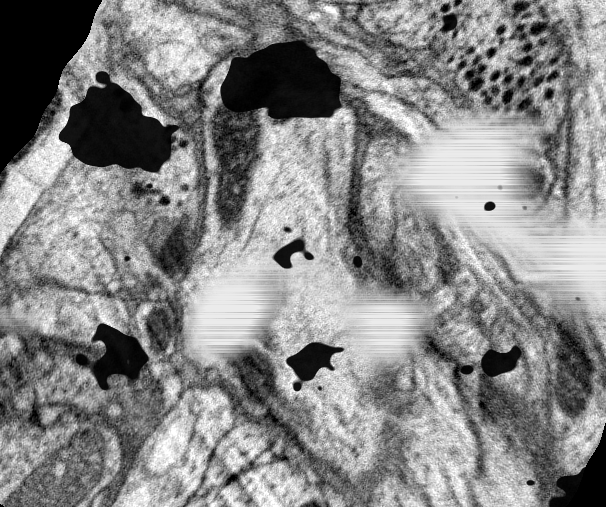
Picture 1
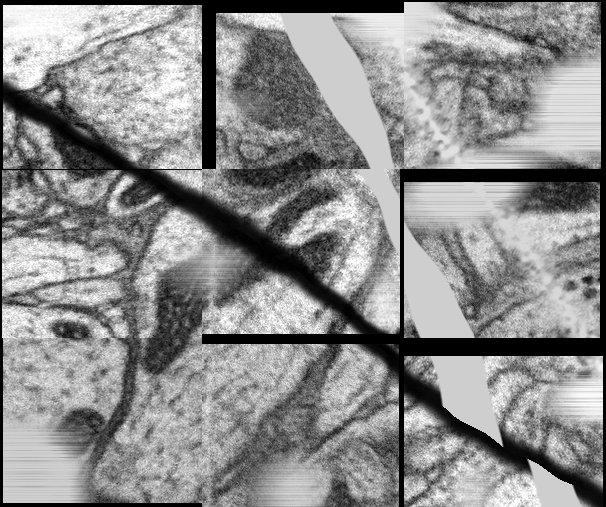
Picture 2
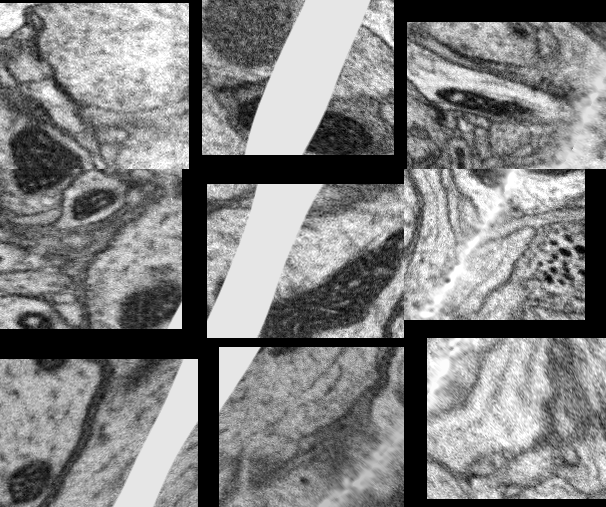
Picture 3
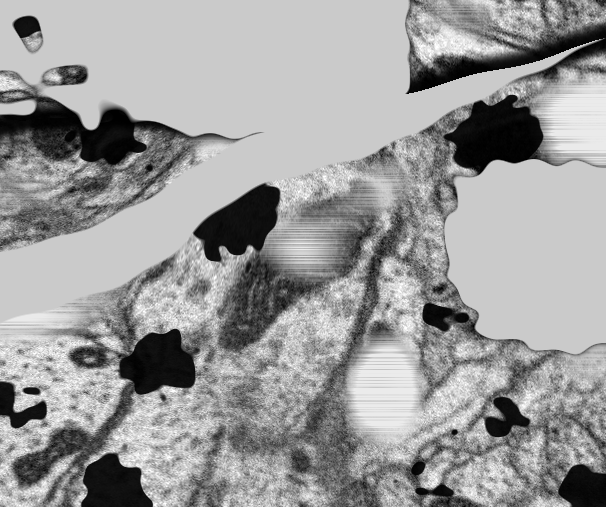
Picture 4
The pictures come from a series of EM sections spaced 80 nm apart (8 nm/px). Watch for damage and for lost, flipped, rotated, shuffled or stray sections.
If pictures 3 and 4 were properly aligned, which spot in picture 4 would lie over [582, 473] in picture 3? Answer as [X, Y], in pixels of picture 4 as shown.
[511, 444]

